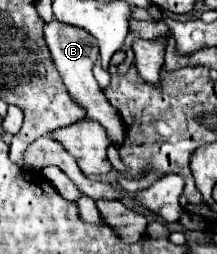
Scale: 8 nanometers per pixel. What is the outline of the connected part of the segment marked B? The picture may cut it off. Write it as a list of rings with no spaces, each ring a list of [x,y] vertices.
[[[49,21],[49,23],[45,23],[43,33],[45,33],[47,49],[49,49],[51,57],[53,57],[53,65],[57,67],[67,93],[87,111],[89,119],[99,121],[107,129],[109,139],[111,139],[113,145],[121,145],[123,143],[123,133],[125,133],[125,125],[121,121],[121,115],[107,101],[105,93],[101,91],[101,87],[97,85],[97,81],[93,77],[93,65],[99,61],[97,39],[91,33],[85,33],[85,31],[77,29],[77,27],[65,25],[61,21]]]

